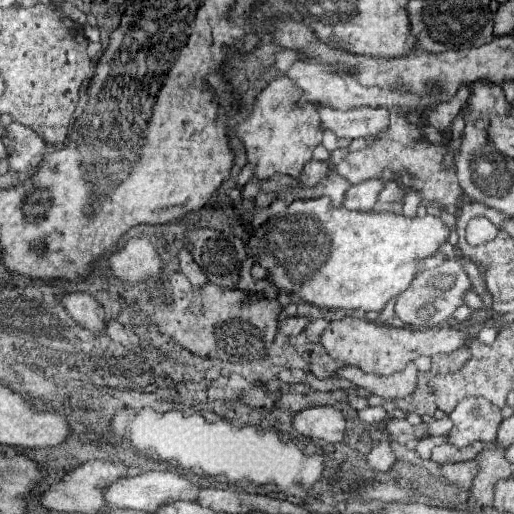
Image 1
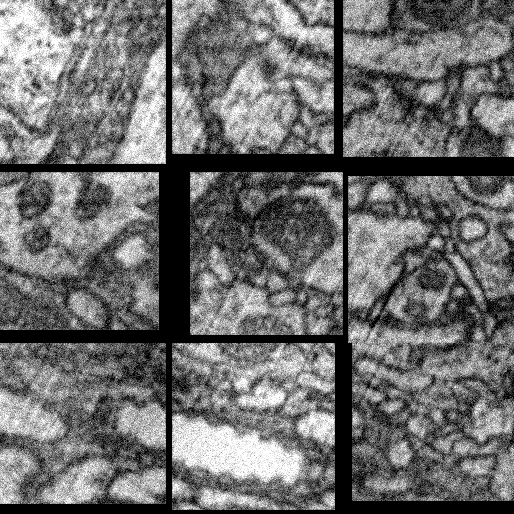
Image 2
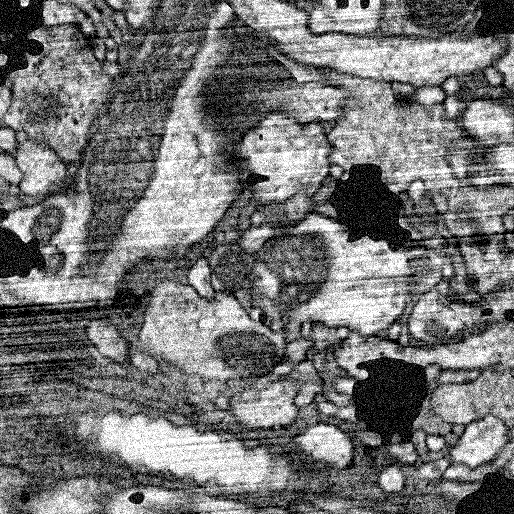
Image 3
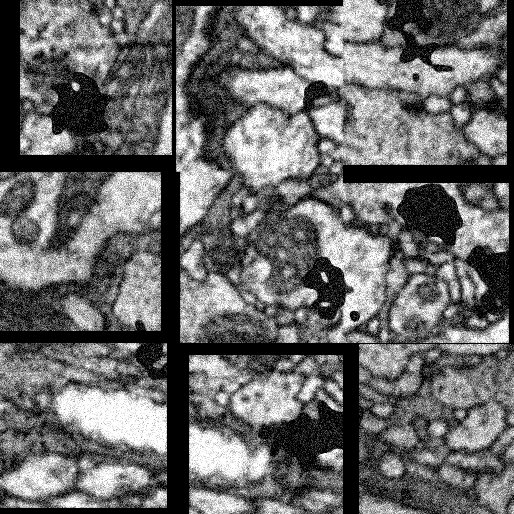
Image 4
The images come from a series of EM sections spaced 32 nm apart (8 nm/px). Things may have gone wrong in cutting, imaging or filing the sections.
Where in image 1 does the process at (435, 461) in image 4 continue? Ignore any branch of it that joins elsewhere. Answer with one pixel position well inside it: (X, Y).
(426, 445)

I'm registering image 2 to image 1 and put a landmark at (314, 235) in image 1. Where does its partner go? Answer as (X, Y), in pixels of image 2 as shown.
(320, 220)

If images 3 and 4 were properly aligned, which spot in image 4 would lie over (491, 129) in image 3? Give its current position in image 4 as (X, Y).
(497, 138)

